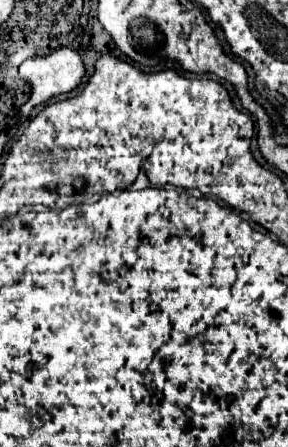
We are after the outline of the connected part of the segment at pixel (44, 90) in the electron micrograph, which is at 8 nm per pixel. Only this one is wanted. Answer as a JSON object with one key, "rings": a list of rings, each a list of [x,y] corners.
{"rings":[[[57,48],[47,56],[33,56],[19,66],[19,78],[31,86],[29,100],[21,106],[23,112],[31,112],[55,94],[73,90],[83,76],[83,60],[71,48]]]}

